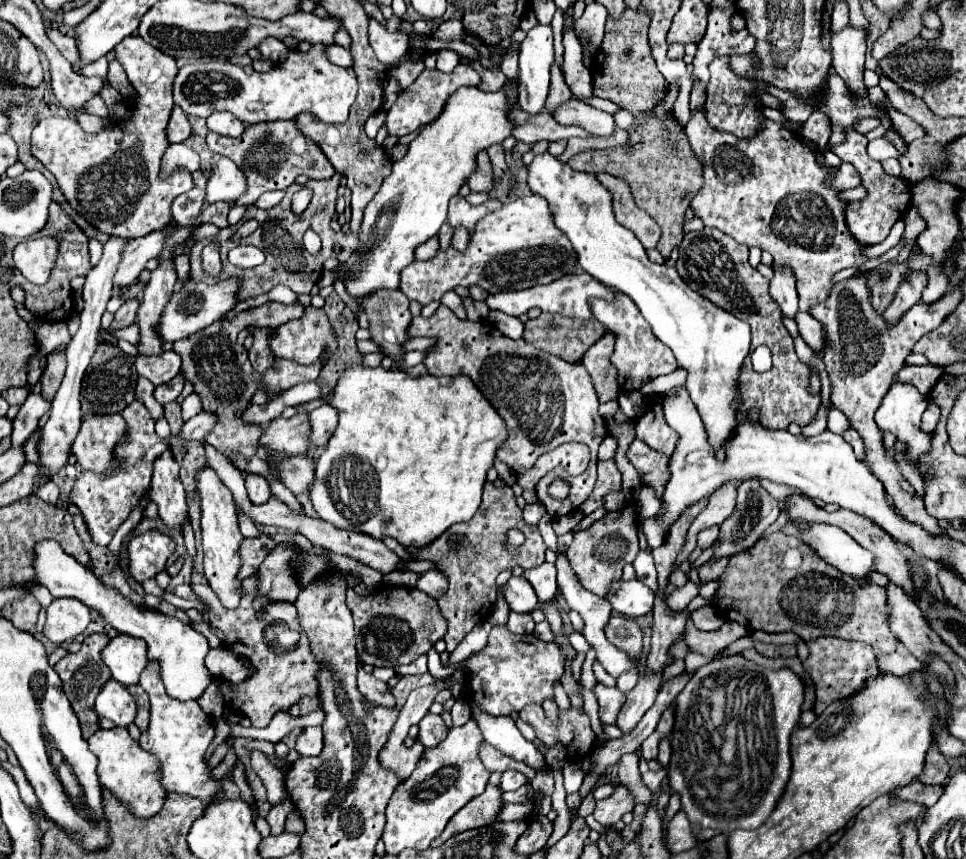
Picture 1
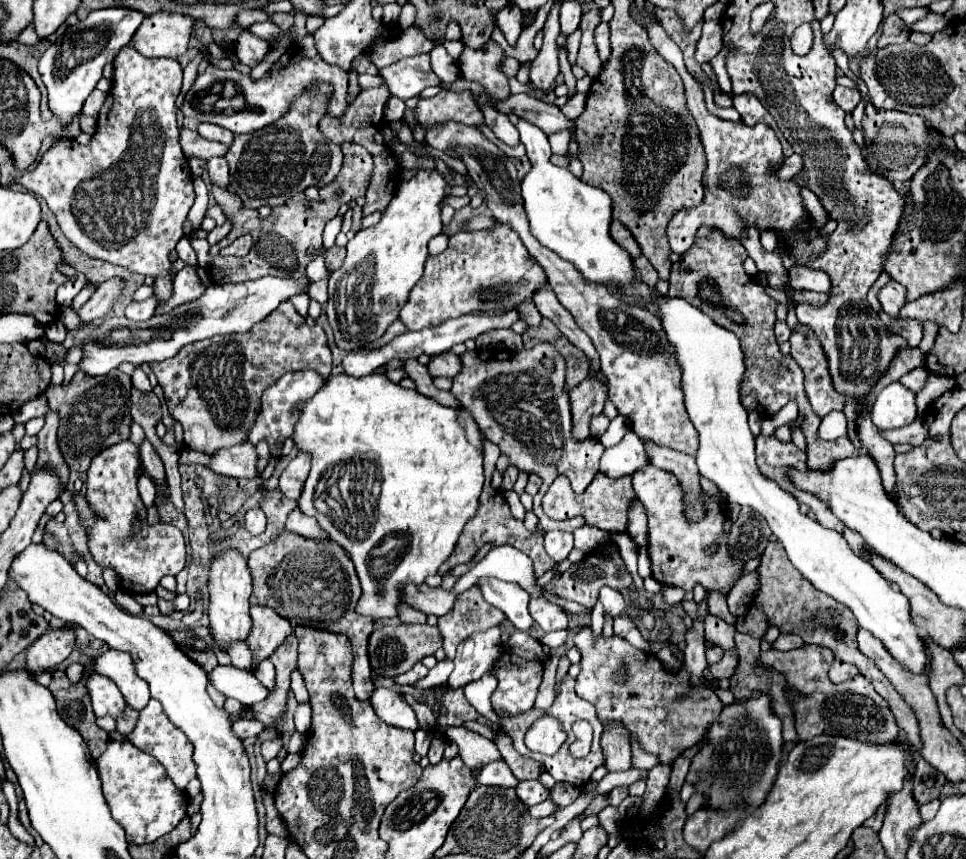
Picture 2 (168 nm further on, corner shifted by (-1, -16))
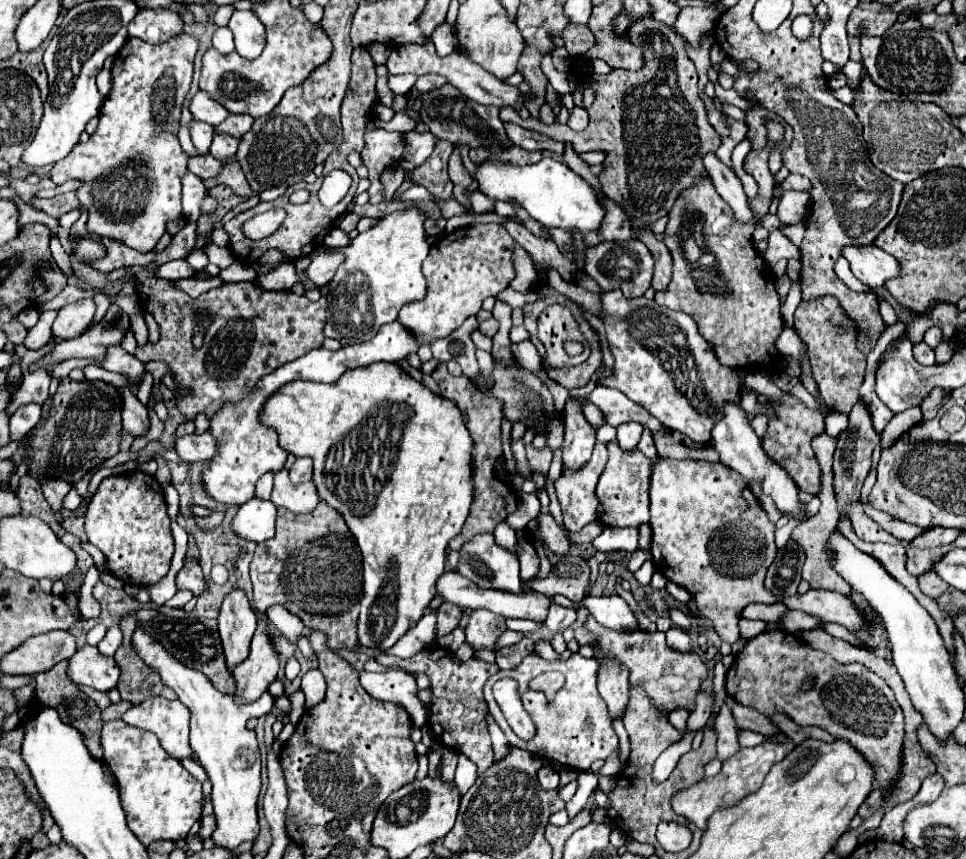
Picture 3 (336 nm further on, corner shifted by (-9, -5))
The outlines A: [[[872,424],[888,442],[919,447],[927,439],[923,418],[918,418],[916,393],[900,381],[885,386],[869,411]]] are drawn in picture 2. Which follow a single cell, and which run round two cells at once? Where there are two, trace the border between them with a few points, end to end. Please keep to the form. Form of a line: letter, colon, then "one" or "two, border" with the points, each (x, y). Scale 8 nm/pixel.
A: two, border (917, 418), (900, 427), (879, 429)

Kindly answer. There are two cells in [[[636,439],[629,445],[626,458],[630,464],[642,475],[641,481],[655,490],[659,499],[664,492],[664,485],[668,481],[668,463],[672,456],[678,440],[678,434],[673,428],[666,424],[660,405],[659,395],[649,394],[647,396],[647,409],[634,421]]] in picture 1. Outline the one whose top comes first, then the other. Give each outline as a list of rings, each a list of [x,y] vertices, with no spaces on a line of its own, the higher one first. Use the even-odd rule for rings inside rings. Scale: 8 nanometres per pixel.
[[[654,393],[647,396],[647,409],[635,419],[634,424],[637,440],[663,456],[672,456],[679,436],[666,424],[659,395]]]
[[[633,440],[626,452],[630,464],[642,475],[641,481],[655,490],[659,499],[668,481],[669,456],[663,456],[654,451],[648,444]]]

